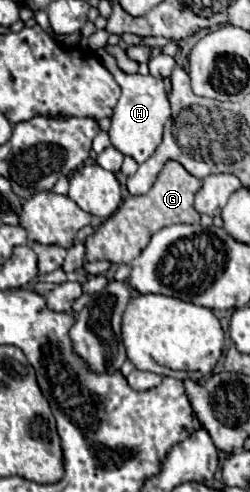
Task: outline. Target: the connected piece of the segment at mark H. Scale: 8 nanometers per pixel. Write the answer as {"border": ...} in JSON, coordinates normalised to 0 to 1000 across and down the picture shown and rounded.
{"border":[[[416,98],[392,100],[384,108],[420,136],[440,146],[452,146],[468,171],[484,175],[484,199],[476,199],[476,207],[460,215],[452,236],[444,236],[444,260],[436,260],[444,293],[476,309],[532,317],[548,325],[548,333],[564,333],[636,297],[644,272],[652,272],[652,252],[684,236],[684,220],[676,220],[676,203],[668,203],[668,191],[660,191],[652,163],[620,159],[604,150],[588,150],[588,154],[564,154],[564,150],[492,150],[476,142],[464,120],[428,108]]]}

